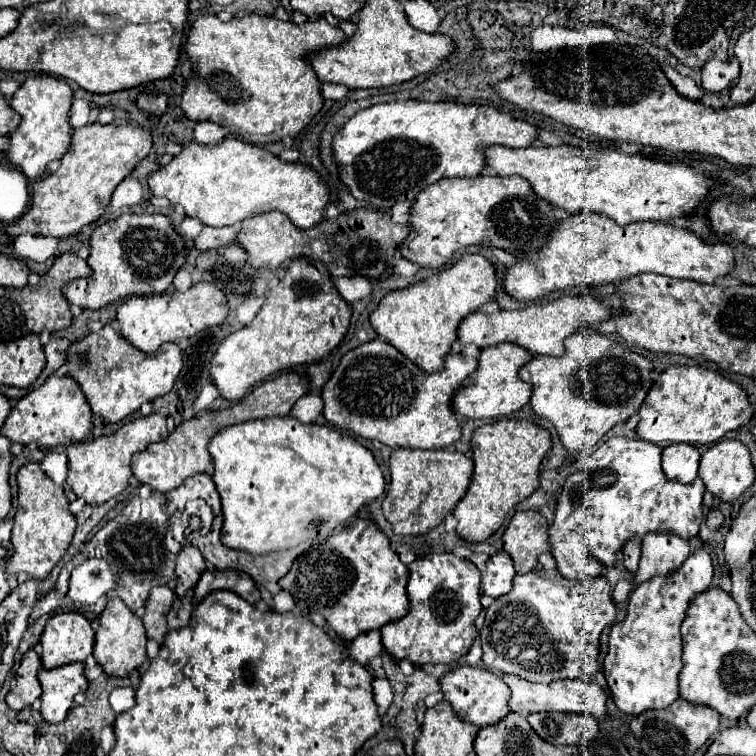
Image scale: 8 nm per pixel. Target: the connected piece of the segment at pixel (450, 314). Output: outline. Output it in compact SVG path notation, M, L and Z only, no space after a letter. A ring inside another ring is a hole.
M464 254L456 264L446 270L434 272L426 280L392 290L378 302L370 314L370 324L376 334L392 344L398 352L416 362L426 372L436 372L444 366L444 356L456 340L456 328L464 316L478 306L490 302L496 290L494 266L480 254Z

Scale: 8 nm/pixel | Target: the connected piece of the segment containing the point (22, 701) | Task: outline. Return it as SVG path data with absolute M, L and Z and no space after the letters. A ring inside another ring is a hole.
M30 648L22 658L20 668L16 670L16 676L12 678L10 692L6 694L6 704L12 710L28 708L42 694L40 682L38 682L38 670L40 668L42 668L40 656Z

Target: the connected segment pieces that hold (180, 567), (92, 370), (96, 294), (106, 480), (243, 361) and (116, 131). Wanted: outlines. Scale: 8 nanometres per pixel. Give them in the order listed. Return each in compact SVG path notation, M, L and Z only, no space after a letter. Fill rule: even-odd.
M184 546L176 558L176 596L184 596L206 570L206 560L194 546Z
M110 324L100 332L76 340L66 350L66 362L58 370L78 382L92 412L106 424L116 424L134 414L144 402L152 402L172 390L182 368L182 350L176 344L162 344L156 354L144 354L130 346Z
M122 214L116 220L108 220L94 228L90 236L88 266L92 276L72 280L64 286L64 296L70 304L96 310L110 302L130 296L162 294L174 274L184 264L184 242L176 234L168 216L162 214Z
M152 412L146 418L136 418L132 422L126 422L118 432L114 432L110 436L100 436L94 440L70 444L66 448L66 454L68 454L66 484L76 494L76 498L86 500L86 504L90 504L90 506L104 504L106 500L114 498L128 486L128 480L132 476L132 470L130 470L132 454L146 450L148 444L160 442L166 436L168 436L166 418L162 414Z
M296 258L278 286L268 292L256 318L222 340L210 364L210 378L222 398L230 402L240 400L268 376L320 362L344 338L350 314L350 306L340 298L332 278L320 274L308 260Z
M86 124L82 128L76 128L72 132L70 148L60 160L60 168L54 174L38 180L32 186L32 208L22 218L18 218L16 222L4 226L6 234L10 234L10 236L36 234L36 236L52 236L52 238L76 236L82 226L92 224L94 220L98 220L102 216L104 208L110 202L112 192L116 190L116 186L134 170L136 162L142 160L150 152L150 148L152 148L152 136L148 130L142 130L140 126L132 126L132 124L122 124L122 126Z

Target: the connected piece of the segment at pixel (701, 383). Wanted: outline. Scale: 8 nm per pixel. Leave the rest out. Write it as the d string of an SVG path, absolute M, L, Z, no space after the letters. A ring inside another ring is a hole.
M670 366L652 384L638 414L638 436L652 444L668 446L674 442L714 444L726 432L744 426L754 410L746 392L726 376L700 366Z

